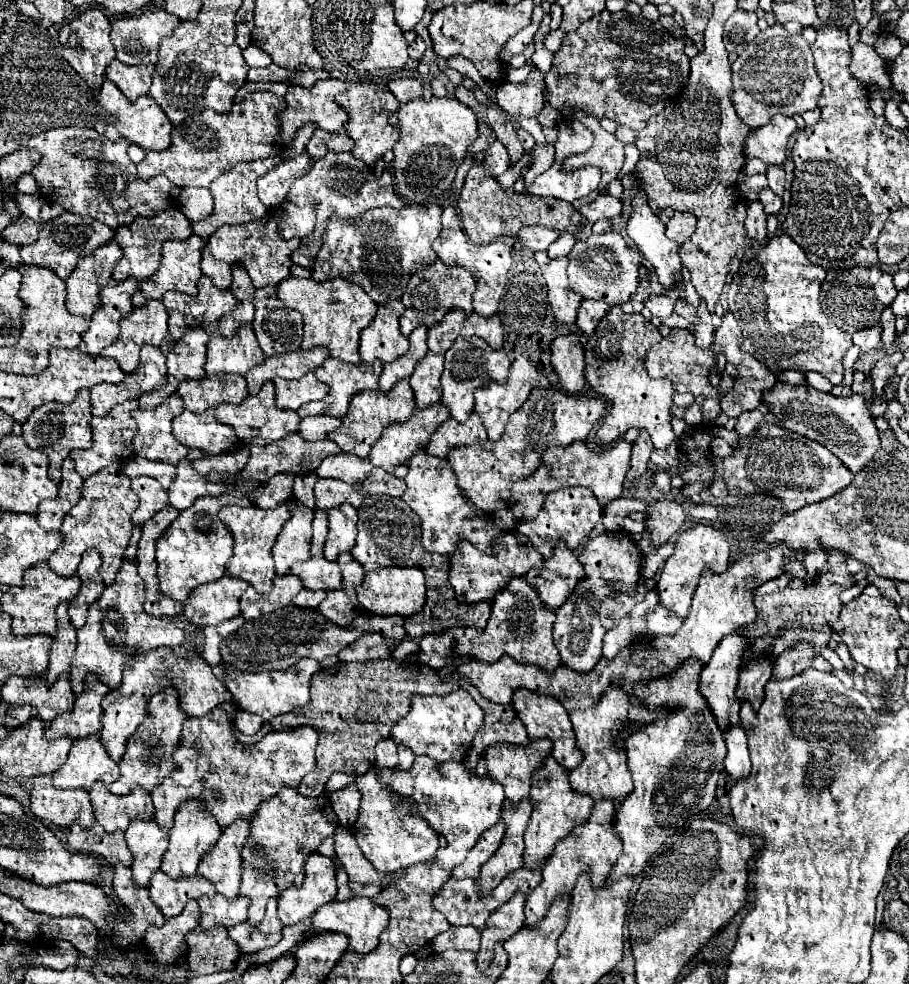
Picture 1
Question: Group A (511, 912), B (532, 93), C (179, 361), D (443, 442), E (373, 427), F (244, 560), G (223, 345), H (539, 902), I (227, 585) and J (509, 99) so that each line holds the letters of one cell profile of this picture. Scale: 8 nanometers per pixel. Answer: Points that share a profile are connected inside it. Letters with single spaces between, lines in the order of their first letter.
A
B J
C
D
E
F
G
H
I

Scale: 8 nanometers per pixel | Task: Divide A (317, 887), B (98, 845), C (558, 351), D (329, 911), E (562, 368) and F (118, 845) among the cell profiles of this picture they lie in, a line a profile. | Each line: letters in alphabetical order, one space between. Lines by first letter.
A
B F
C E
D

